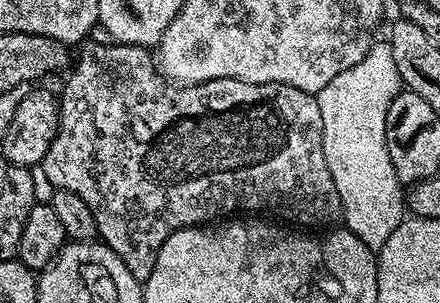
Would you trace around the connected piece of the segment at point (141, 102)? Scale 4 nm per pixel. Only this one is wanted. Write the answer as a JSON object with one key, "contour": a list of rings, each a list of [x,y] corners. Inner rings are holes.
{"contour":[[[93,40],[85,41],[83,45],[79,47],[79,50],[81,49],[80,59],[78,59],[77,62],[75,59],[74,65],[71,67],[70,73],[67,75],[69,78],[64,82],[64,91],[59,91],[58,101],[60,103],[60,127],[54,136],[54,140],[50,144],[50,148],[46,152],[42,165],[53,188],[57,190],[65,190],[66,192],[74,192],[74,196],[80,197],[80,199],[88,205],[90,212],[94,212],[97,235],[99,235],[102,239],[104,245],[108,246],[115,254],[118,255],[118,257],[120,257],[122,264],[126,264],[126,268],[130,268],[130,276],[134,276],[134,280],[138,280],[142,284],[146,280],[150,280],[150,272],[154,272],[154,260],[158,260],[158,252],[162,248],[162,244],[166,244],[166,240],[174,232],[184,230],[187,226],[198,226],[201,224],[211,223],[213,220],[219,219],[221,216],[235,215],[232,214],[235,210],[248,210],[244,212],[256,212],[252,210],[269,210],[270,213],[277,214],[277,216],[272,216],[275,216],[277,219],[283,220],[285,223],[291,224],[296,228],[316,228],[312,226],[324,225],[324,227],[327,227],[329,224],[332,224],[327,224],[327,222],[332,222],[335,218],[337,221],[337,219],[341,217],[342,211],[340,209],[338,188],[334,188],[334,176],[330,176],[330,168],[326,168],[326,156],[324,155],[324,149],[322,148],[322,108],[318,108],[318,100],[316,99],[316,95],[302,92],[290,84],[278,84],[277,82],[271,82],[270,84],[254,84],[253,82],[238,80],[237,78],[219,78],[218,80],[210,80],[209,82],[199,82],[193,86],[181,86],[179,84],[169,82],[168,79],[165,78],[159,70],[157,70],[153,55],[149,53],[145,47],[109,44],[107,41],[104,41],[105,43],[92,41]]]}

